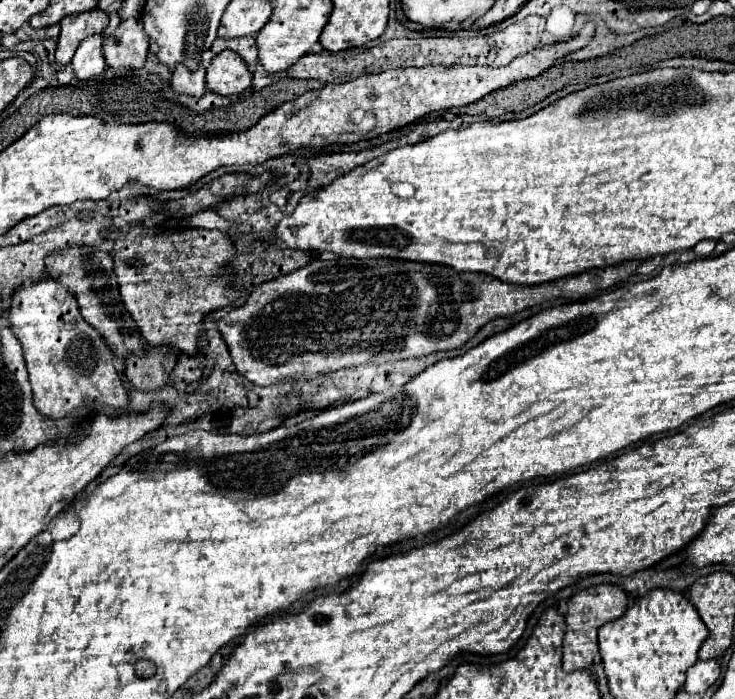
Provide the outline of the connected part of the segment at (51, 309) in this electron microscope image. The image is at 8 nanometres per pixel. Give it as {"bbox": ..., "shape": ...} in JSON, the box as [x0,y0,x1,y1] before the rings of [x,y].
{"bbox":[9,279,127,419],"shape":[[[47,279],[31,287],[23,287],[13,295],[13,307],[9,311],[9,327],[19,337],[25,353],[25,363],[29,369],[29,381],[33,387],[33,403],[37,411],[51,419],[63,419],[73,411],[85,409],[87,405],[105,405],[113,409],[127,409],[127,391],[123,387],[121,375],[115,367],[115,355],[103,341],[97,329],[93,329],[79,315],[79,305],[71,291],[61,287],[57,281]]]}

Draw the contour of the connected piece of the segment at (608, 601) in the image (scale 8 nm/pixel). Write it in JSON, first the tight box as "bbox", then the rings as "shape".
{"bbox":[563,585,629,671],"shape":[[[593,585],[589,589],[581,589],[569,597],[565,615],[565,637],[563,637],[563,669],[577,671],[587,669],[597,653],[597,629],[623,615],[629,605],[629,597],[621,585]]]}

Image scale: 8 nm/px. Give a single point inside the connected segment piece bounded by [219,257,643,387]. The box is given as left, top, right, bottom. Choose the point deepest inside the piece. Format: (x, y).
(342, 312)

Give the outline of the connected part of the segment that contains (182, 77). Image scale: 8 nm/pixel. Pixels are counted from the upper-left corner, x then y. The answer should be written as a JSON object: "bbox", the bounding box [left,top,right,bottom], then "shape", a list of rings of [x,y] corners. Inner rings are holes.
{"bbox":[171,65,205,99],"shape":[[[177,65],[171,79],[171,87],[175,93],[201,99],[205,95],[205,69],[199,67],[197,71],[189,71],[185,65]]]}

